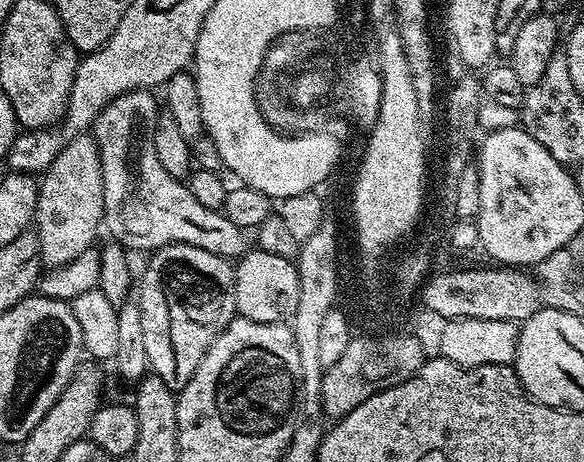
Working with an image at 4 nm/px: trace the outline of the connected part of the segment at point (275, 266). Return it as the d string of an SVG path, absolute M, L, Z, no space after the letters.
M257 247L246 252L245 256L236 262L235 272L235 299L237 300L238 314L259 323L281 323L292 318L295 311L295 303L299 303L299 275L296 264L288 257L271 255Z

